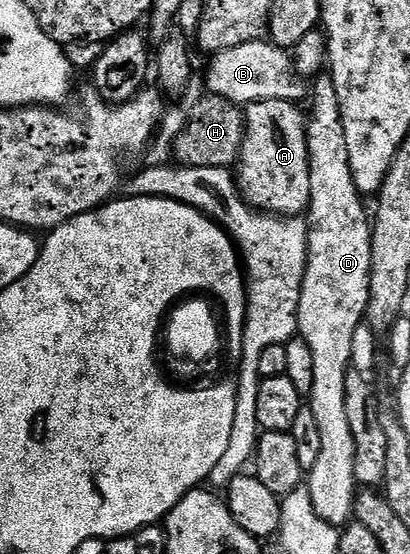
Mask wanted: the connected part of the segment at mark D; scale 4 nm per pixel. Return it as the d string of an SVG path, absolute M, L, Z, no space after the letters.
M322 75L312 82L311 101L313 97L313 106L307 109L307 131L309 147L309 170L311 171L311 195L309 196L309 208L307 210L307 220L309 223L309 258L305 268L305 278L301 288L301 298L299 299L299 315L297 316L297 332L300 337L311 347L312 355L315 359L315 387L312 393L308 394L307 407L315 411L315 420L319 422L319 431L322 438L322 451L315 467L308 470L307 488L311 495L311 501L315 503L315 511L327 523L341 527L354 516L353 504L359 492L357 476L355 475L355 438L351 435L350 421L347 420L347 377L353 362L352 343L354 342L355 329L365 321L365 312L369 306L369 284L371 283L371 257L373 255L373 226L371 224L370 214L365 214L365 205L363 194L359 192L355 185L351 163L347 159L347 135L343 131L343 119L341 118L341 108L339 107L339 95L335 91L335 83L332 76Z

